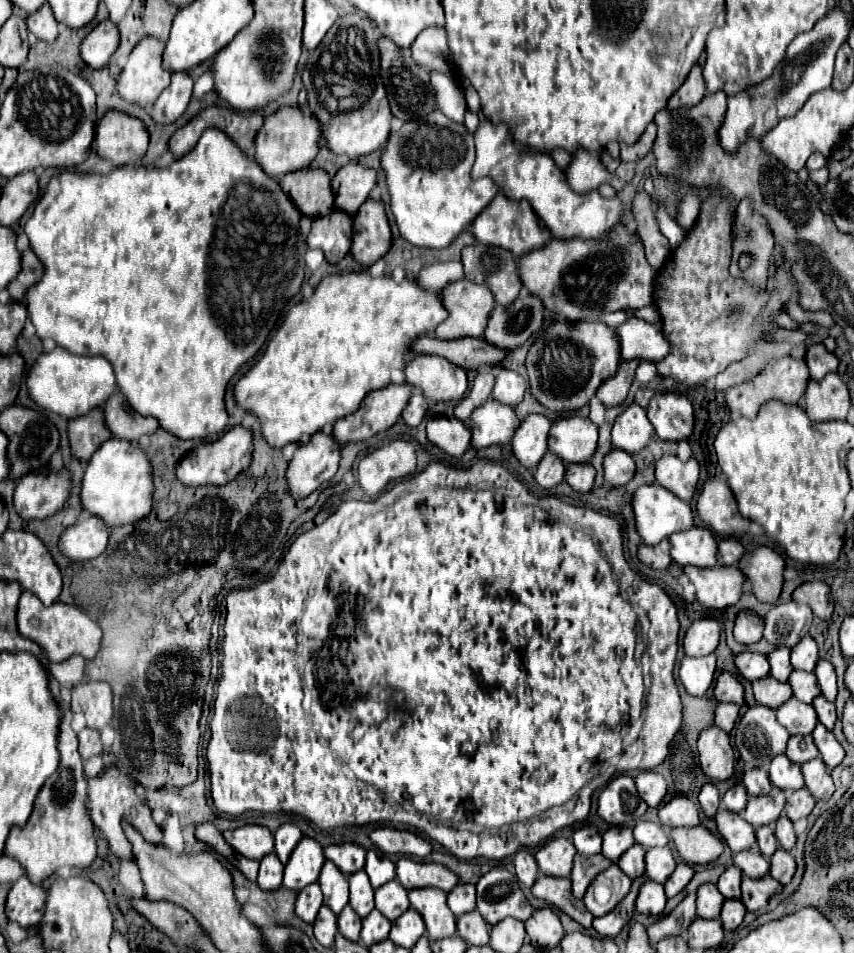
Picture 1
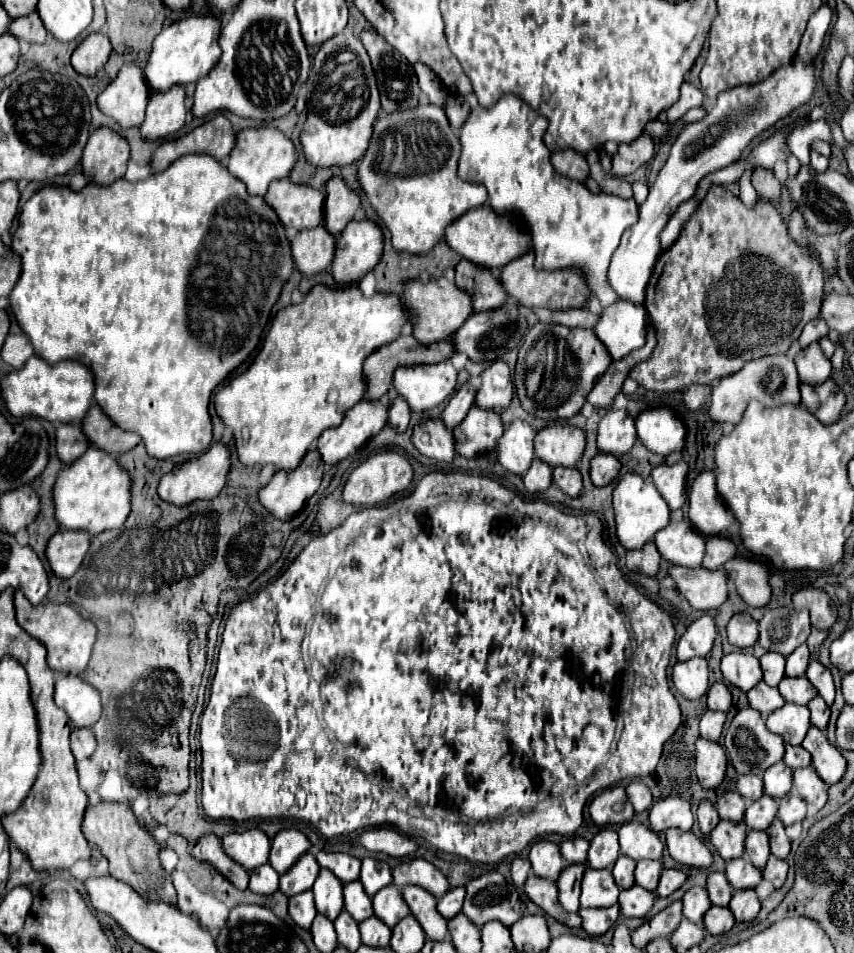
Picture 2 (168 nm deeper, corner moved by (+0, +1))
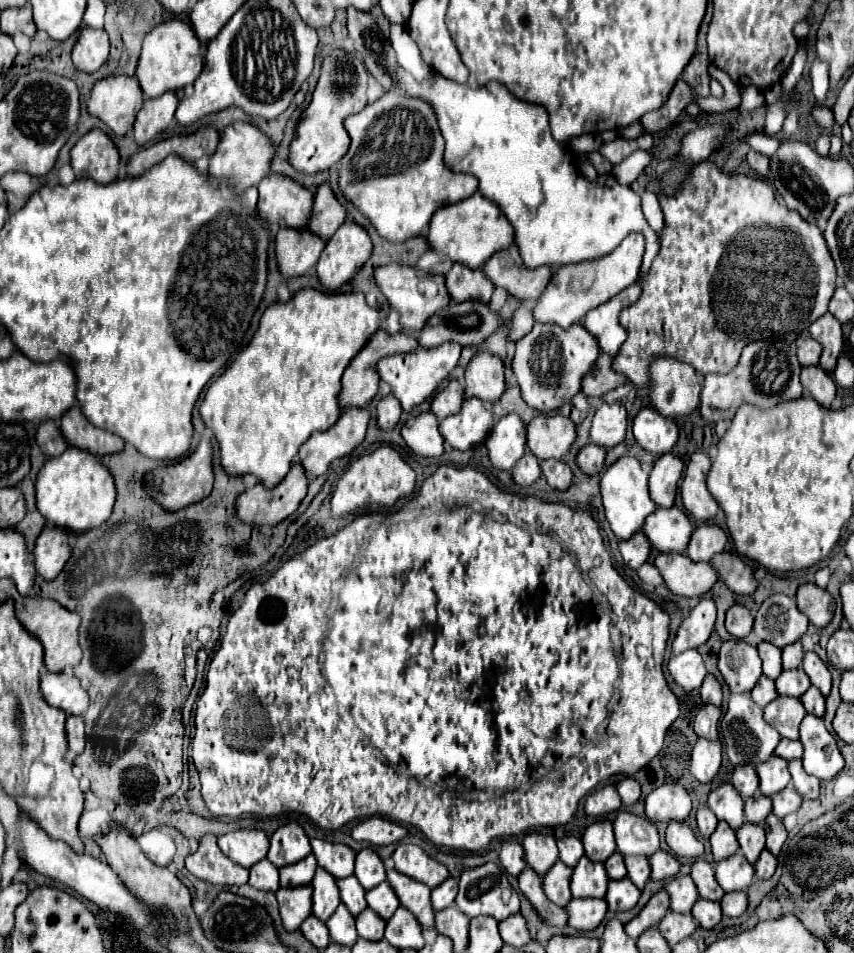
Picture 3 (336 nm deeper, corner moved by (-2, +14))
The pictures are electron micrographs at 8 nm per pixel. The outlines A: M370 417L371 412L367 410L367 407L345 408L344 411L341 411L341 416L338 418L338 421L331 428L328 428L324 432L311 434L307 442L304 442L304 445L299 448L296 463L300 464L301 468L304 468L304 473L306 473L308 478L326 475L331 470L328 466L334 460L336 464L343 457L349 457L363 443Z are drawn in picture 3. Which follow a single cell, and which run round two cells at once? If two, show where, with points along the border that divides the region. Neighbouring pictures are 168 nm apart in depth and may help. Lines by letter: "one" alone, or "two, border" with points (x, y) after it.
A: one

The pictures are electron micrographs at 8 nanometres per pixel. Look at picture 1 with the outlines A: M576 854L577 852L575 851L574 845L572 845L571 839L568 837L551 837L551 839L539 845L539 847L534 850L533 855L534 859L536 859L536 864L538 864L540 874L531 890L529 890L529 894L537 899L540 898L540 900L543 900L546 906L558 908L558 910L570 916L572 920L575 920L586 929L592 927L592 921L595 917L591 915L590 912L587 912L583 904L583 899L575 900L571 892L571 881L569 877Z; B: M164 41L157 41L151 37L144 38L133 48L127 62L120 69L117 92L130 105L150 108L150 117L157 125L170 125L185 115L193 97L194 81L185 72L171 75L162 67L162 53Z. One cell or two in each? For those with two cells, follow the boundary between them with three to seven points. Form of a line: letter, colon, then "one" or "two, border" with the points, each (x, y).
A: two, border (540, 874), (554, 875), (568, 877)
B: two, border (171, 75), (169, 83), (159, 93), (159, 96), (150, 107)

